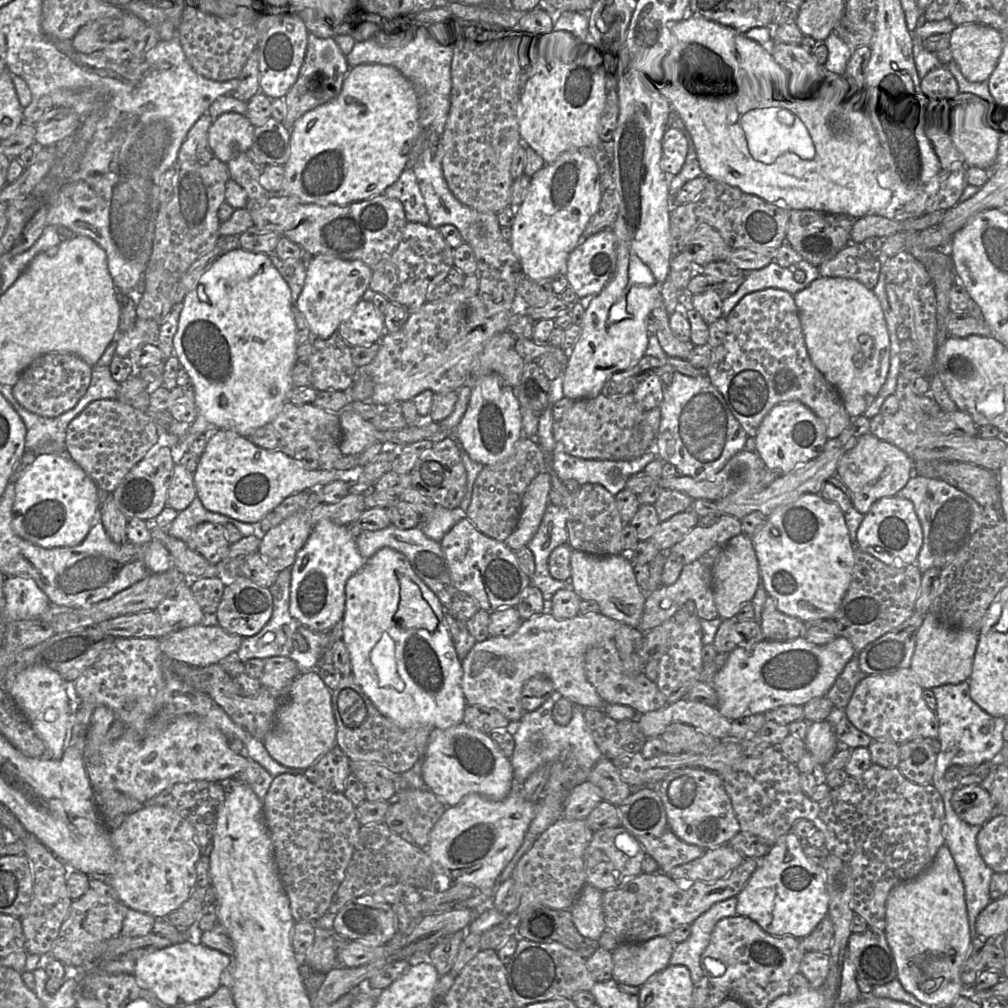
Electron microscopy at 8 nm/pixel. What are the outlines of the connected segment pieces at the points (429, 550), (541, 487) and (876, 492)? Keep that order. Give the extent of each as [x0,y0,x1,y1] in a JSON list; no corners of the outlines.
[[356,523,458,610],[505,474,551,551],[835,433,913,515]]

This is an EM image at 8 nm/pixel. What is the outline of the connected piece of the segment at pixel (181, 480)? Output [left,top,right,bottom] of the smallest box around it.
[167,462,195,512]

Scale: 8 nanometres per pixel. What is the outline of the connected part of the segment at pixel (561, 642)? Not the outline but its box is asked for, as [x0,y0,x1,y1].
[461,610,622,724]

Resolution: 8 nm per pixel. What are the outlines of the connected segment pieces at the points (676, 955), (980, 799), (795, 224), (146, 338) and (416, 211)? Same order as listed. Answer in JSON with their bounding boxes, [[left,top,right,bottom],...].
[[669,897,736,982],[951,784,996,827],[786,209,854,266],[115,319,159,357],[384,169,429,225]]

